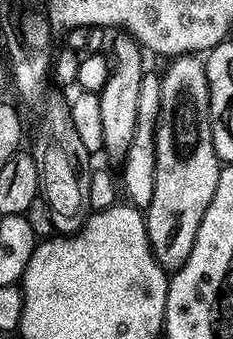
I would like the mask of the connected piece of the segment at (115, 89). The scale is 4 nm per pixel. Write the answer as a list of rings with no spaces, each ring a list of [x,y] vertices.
[[[119,35],[114,43],[112,40],[109,53],[111,68],[109,77],[99,92],[100,111],[102,116],[102,132],[104,147],[102,152],[111,160],[122,162],[129,153],[130,145],[134,141],[138,125],[139,95],[141,94],[143,70],[143,51],[136,40],[128,35]]]

